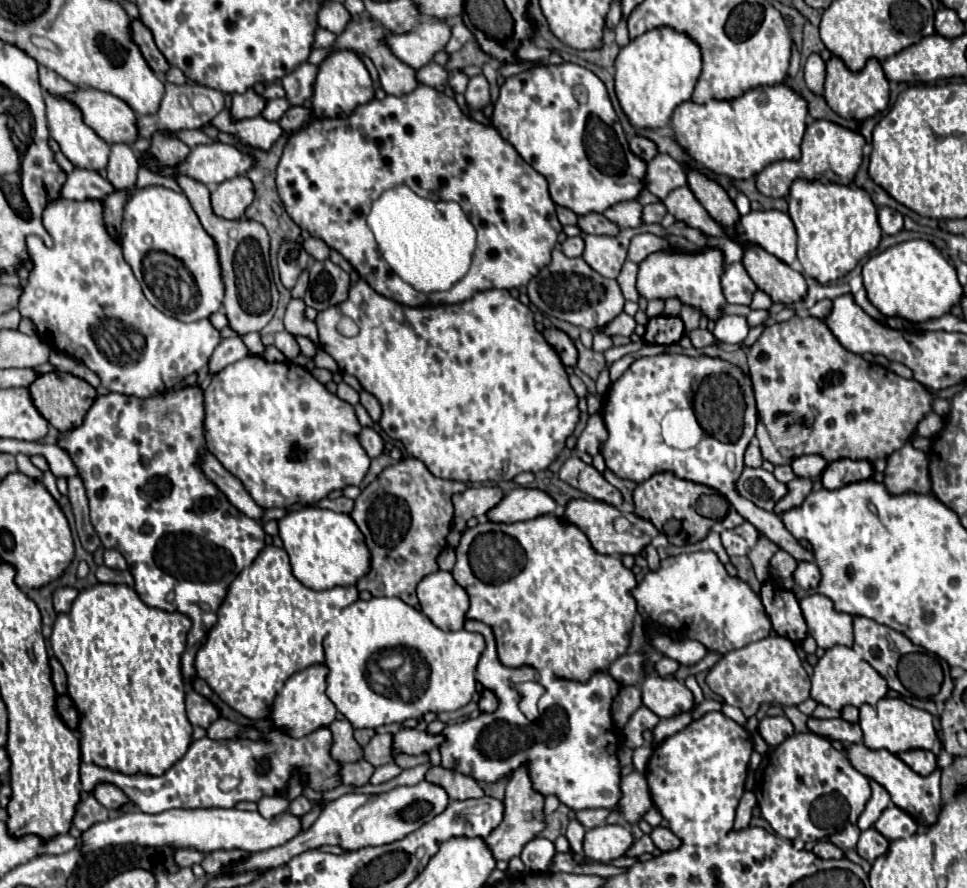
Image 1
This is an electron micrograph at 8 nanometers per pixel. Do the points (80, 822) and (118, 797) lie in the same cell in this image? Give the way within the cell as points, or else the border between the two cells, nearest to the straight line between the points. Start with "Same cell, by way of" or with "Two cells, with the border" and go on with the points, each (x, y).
Two cells, with the border (92, 793), (94, 795), (94, 798), (96, 798), (96, 800), (98, 800), (98, 802), (100, 802), (102, 806), (105, 806), (109, 811), (113, 813)

